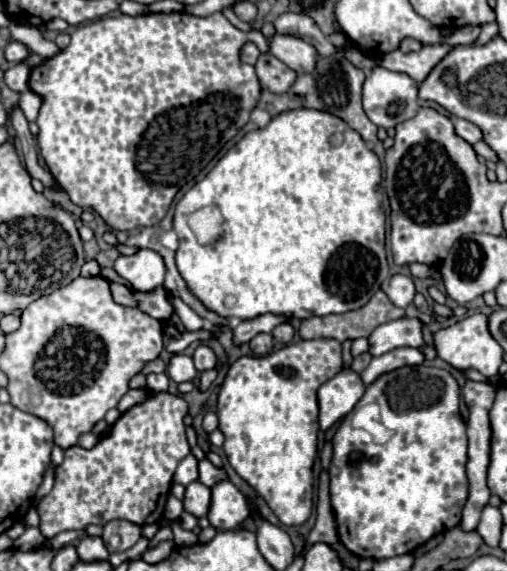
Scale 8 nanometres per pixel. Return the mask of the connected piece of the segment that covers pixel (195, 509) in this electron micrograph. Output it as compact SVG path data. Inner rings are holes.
M190 482L186 486L186 494L184 494L184 510L194 514L196 518L206 516L208 514L208 488L202 482Z

